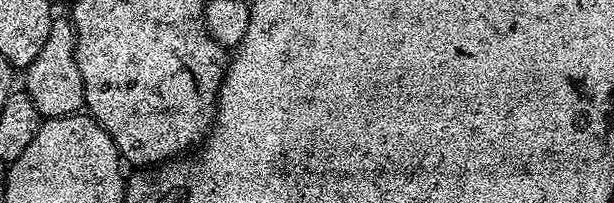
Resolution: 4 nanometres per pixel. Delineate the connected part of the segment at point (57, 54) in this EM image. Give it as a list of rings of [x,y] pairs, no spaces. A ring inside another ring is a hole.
[[[54,17],[51,32],[47,32],[47,41],[39,56],[31,60],[29,66],[24,67],[25,94],[31,98],[31,104],[39,108],[42,119],[66,118],[72,114],[82,113],[85,104],[83,92],[83,78],[79,76],[79,66],[75,60],[75,44],[77,43],[77,30],[68,17]]]

